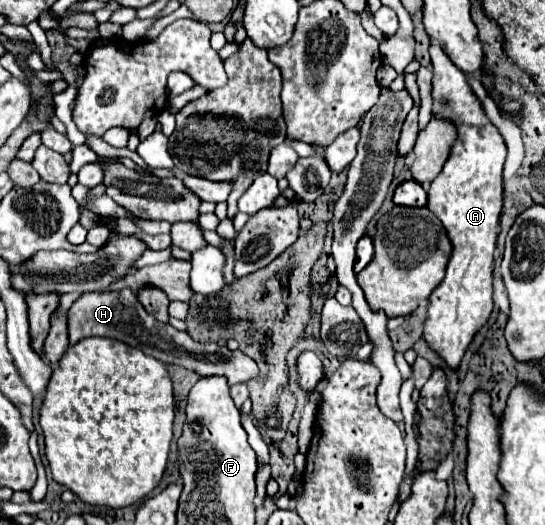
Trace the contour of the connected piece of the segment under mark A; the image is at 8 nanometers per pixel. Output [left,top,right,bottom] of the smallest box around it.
[424,42,506,368]

